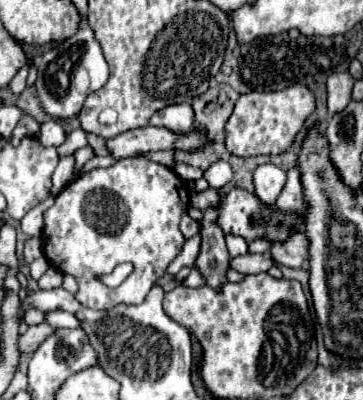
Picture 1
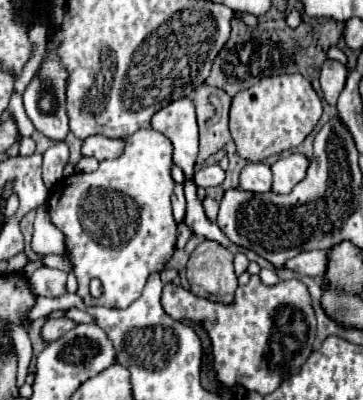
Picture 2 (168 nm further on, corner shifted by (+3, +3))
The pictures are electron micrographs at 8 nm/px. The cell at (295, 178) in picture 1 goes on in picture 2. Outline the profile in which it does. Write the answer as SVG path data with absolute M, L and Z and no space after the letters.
M290 153L280 157L276 163L272 163L272 173L274 173L272 191L290 193L294 185L306 177L306 169L308 169L308 159L304 155Z

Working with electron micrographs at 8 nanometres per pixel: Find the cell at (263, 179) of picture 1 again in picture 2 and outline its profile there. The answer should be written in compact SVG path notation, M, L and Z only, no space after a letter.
M248 163L240 173L240 187L252 193L266 193L272 187L272 171L266 163Z

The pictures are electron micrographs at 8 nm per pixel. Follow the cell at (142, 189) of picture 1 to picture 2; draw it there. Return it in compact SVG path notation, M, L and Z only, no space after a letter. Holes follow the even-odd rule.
M140 129L126 139L126 149L118 159L106 159L94 173L74 173L58 181L48 195L48 213L54 227L64 233L66 257L72 263L72 273L78 279L78 295L84 303L104 307L128 307L144 289L150 273L166 269L170 257L176 251L176 221L172 217L170 195L174 191L172 169L172 143L154 129ZM90 279L102 281L102 295L92 297L88 291Z

